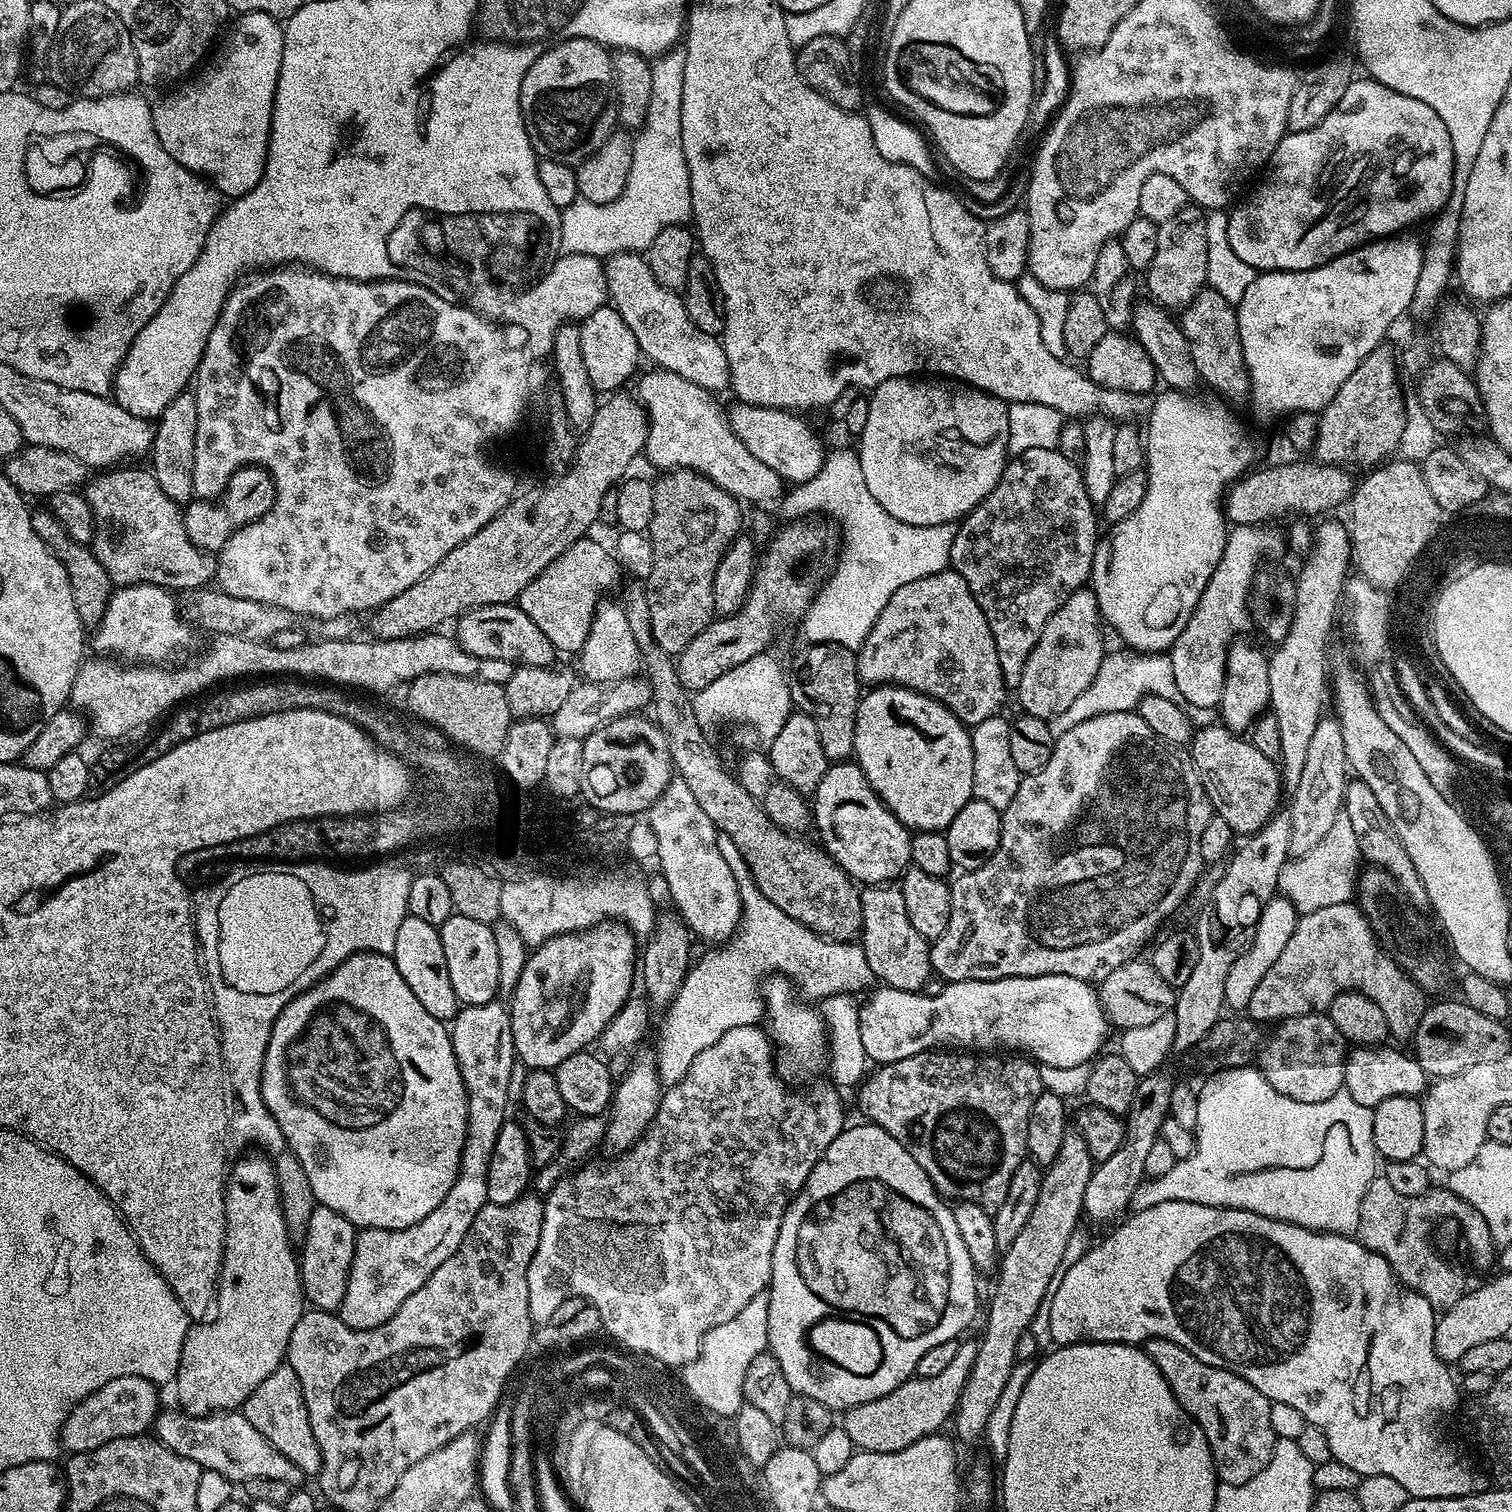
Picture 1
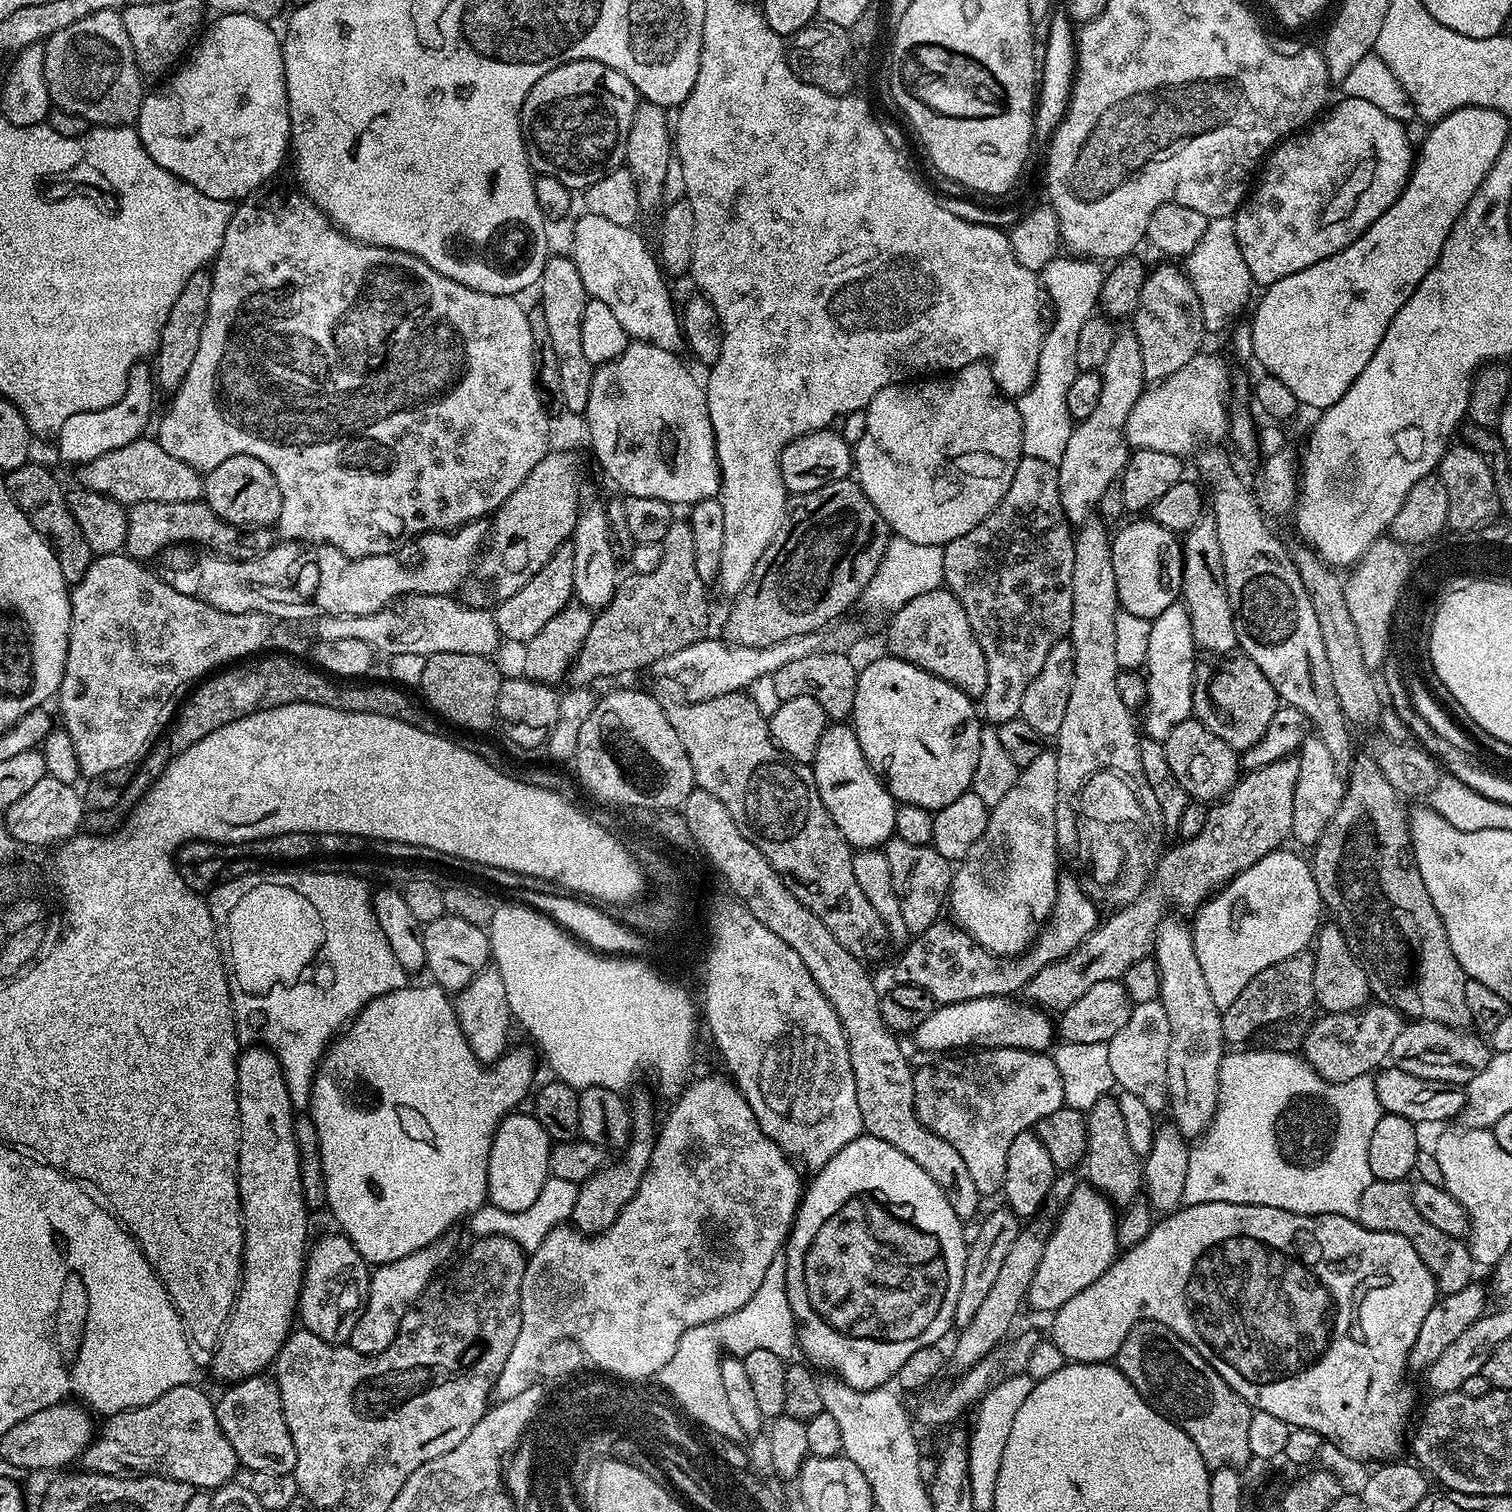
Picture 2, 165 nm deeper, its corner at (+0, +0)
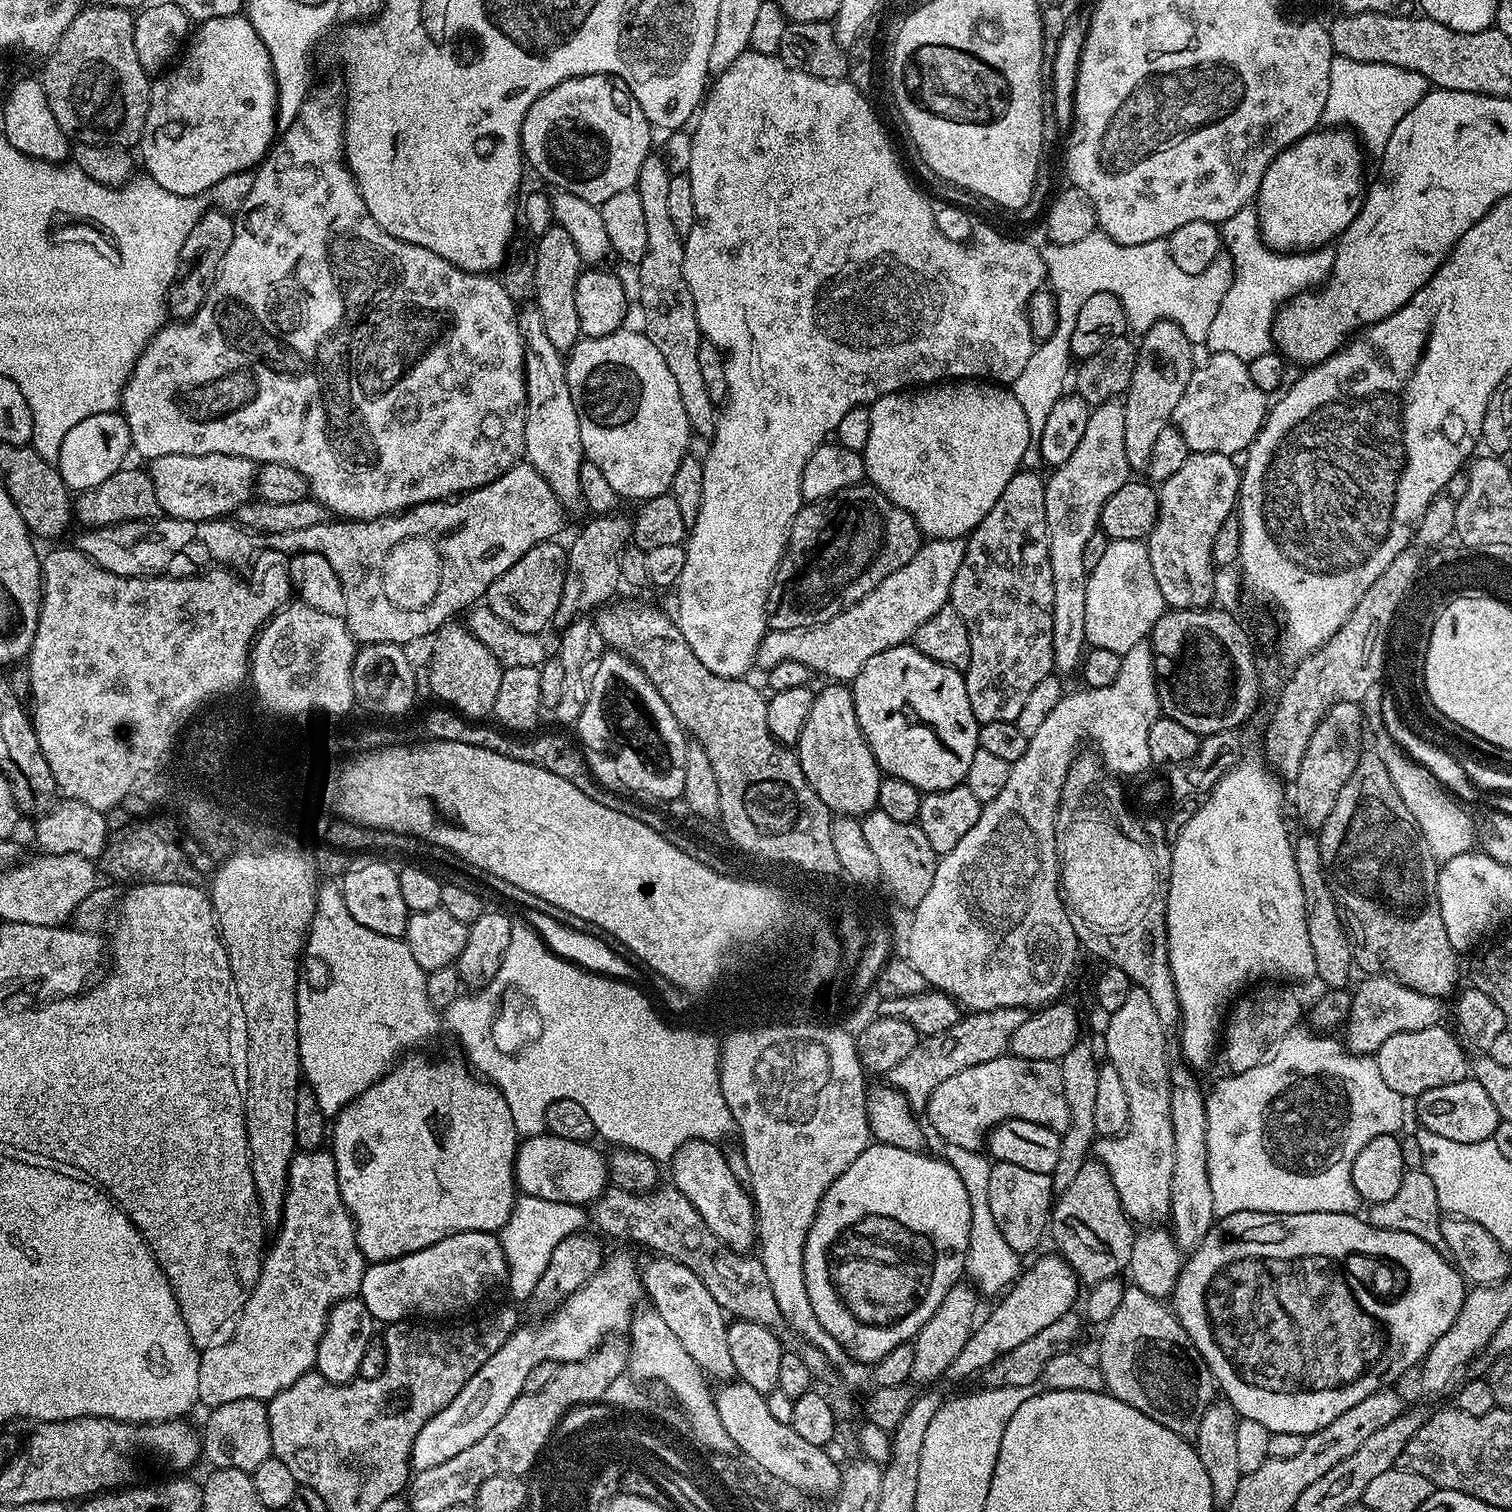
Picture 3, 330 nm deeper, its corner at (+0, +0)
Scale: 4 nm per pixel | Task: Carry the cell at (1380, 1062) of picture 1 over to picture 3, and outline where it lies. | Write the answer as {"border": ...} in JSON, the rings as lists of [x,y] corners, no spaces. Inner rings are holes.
{"border":[[[1467,1078],[1453,1085],[1438,1086],[1428,1089],[1415,1097],[1416,1116],[1420,1119],[1419,1127],[1425,1132],[1442,1134],[1442,1138],[1450,1138],[1450,1142],[1482,1142],[1492,1139],[1494,1130],[1501,1118],[1494,1102],[1490,1102],[1486,1090],[1477,1080]]]}

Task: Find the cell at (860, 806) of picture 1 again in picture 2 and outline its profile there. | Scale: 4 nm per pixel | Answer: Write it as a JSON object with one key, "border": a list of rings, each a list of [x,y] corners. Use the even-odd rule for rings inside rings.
{"border":[[[832,722],[818,742],[818,750],[810,765],[822,806],[834,818],[834,826],[853,849],[880,848],[893,839],[894,814],[898,804],[893,800],[883,779],[874,774],[851,723]]]}

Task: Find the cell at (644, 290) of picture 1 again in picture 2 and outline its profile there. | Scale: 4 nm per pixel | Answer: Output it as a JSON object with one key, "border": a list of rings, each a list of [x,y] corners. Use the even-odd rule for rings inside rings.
{"border":[[[587,211],[581,216],[572,228],[570,255],[578,266],[582,286],[589,297],[605,304],[633,341],[641,340],[662,350],[679,353],[685,343],[678,308],[672,305],[669,281],[653,249],[652,252],[648,249],[647,242],[636,233],[635,227],[618,226]]]}

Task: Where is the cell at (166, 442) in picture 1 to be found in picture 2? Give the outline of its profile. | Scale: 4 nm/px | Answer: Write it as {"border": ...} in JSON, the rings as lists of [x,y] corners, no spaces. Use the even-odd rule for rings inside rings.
{"border":[[[208,270],[193,271],[190,282],[182,286],[182,294],[174,298],[174,306],[170,306],[170,314],[166,314],[166,322],[162,326],[160,345],[156,347],[154,361],[154,384],[165,394],[171,394],[182,386],[182,378],[190,371],[190,365],[198,354],[198,341],[202,338],[202,326],[206,326],[206,310],[210,310],[210,290],[212,274]]]}

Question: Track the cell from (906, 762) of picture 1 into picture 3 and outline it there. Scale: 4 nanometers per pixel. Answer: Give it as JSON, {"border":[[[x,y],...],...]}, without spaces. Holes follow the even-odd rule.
{"border":[[[906,643],[900,644],[897,648],[882,650],[882,654],[874,654],[874,658],[870,658],[870,662],[866,662],[866,666],[862,666],[859,674],[850,681],[850,687],[854,710],[858,714],[858,726],[866,738],[866,742],[871,746],[876,765],[884,776],[902,778],[906,782],[910,782],[910,786],[917,788],[921,794],[937,792],[938,790],[950,790],[954,786],[967,781],[970,762],[974,758],[976,749],[980,747],[981,725],[974,718],[974,710],[970,710],[970,698],[966,694],[966,682],[961,669],[951,668],[942,662],[934,662],[934,658],[926,658],[926,654],[919,652],[911,643]]]}

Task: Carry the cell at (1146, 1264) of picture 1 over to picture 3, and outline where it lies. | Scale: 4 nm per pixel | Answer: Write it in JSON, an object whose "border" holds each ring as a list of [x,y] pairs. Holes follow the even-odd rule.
{"border":[[[1235,1212],[1229,1216],[1219,1217],[1213,1223],[1212,1229],[1206,1234],[1206,1238],[1202,1238],[1200,1243],[1187,1253],[1180,1269],[1180,1276],[1176,1280],[1176,1285],[1170,1297],[1170,1304],[1176,1313],[1176,1317],[1180,1319],[1180,1325],[1186,1330],[1186,1334],[1192,1339],[1197,1350],[1200,1351],[1201,1358],[1208,1363],[1208,1369],[1212,1371],[1212,1377],[1215,1378],[1223,1399],[1232,1405],[1237,1417],[1262,1422],[1262,1426],[1266,1426],[1271,1433],[1281,1432],[1282,1434],[1298,1434],[1305,1437],[1310,1432],[1322,1430],[1322,1426],[1334,1422],[1334,1418],[1338,1418],[1338,1414],[1346,1414],[1346,1410],[1350,1410],[1350,1406],[1358,1406],[1358,1402],[1362,1402],[1362,1398],[1370,1398],[1370,1394],[1395,1385],[1397,1383],[1395,1380],[1399,1376],[1406,1375],[1412,1367],[1415,1369],[1427,1356],[1428,1351],[1434,1346],[1434,1342],[1438,1342],[1438,1338],[1442,1338],[1442,1334],[1446,1334],[1446,1330],[1450,1330],[1450,1326],[1454,1326],[1454,1318],[1458,1318],[1458,1310],[1462,1310],[1462,1302],[1466,1291],[1466,1281],[1460,1275],[1460,1269],[1452,1263],[1449,1257],[1444,1256],[1438,1250],[1434,1250],[1434,1246],[1422,1242],[1422,1238],[1414,1238],[1414,1234],[1406,1234],[1398,1230],[1382,1230],[1368,1223],[1367,1219],[1360,1217],[1359,1220],[1358,1217],[1359,1215],[1350,1212],[1303,1212],[1302,1214]]]}

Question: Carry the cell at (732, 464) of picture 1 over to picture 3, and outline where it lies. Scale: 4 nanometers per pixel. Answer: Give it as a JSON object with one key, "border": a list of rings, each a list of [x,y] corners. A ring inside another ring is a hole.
{"border":[[[621,330],[602,338],[581,338],[567,353],[566,378],[570,398],[574,398],[574,410],[578,410],[578,430],[582,434],[586,459],[602,470],[617,497],[643,502],[669,495],[674,474],[678,474],[682,458],[689,455],[688,443],[694,440],[694,433],[682,406],[682,394],[678,394],[674,383],[674,374],[670,374],[662,353],[643,331],[628,331]]]}

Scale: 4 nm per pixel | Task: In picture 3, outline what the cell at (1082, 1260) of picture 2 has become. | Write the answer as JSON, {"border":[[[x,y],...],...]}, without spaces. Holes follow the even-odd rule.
{"border":[[[1051,1255],[1038,1259],[1029,1269],[1027,1267],[1015,1284],[996,1302],[998,1304],[992,1312],[979,1321],[962,1348],[962,1353],[944,1371],[945,1381],[958,1384],[978,1371],[985,1371],[1002,1354],[1026,1342],[1043,1327],[1050,1326],[1056,1318],[1077,1307],[1076,1295],[1082,1289],[1082,1281],[1062,1256]]]}

